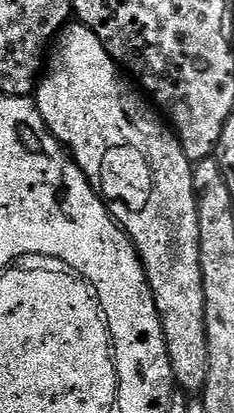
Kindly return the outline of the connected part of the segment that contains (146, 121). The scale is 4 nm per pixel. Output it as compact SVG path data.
M81 22L67 23L66 27L58 33L53 41L48 52L48 59L44 64L44 75L39 79L36 89L36 106L40 110L40 114L44 118L50 133L68 149L75 163L78 164L82 173L88 178L90 185L96 189L98 195L102 197L102 201L106 203L106 208L110 215L114 217L114 221L124 229L126 237L133 242L134 249L138 251L138 257L142 259L142 265L146 271L146 277L156 302L156 310L160 314L160 322L162 323L168 354L172 362L175 385L181 391L183 388L186 392L194 392L190 394L201 393L205 389L206 379L208 378L208 334L206 333L206 323L204 322L204 278L200 274L200 226L198 225L198 207L196 206L196 194L194 193L194 169L192 162L184 154L178 137L159 119L151 101L123 75L118 63L110 57L108 50L104 50L100 38L96 38L96 34L92 34L92 30L85 28Z

